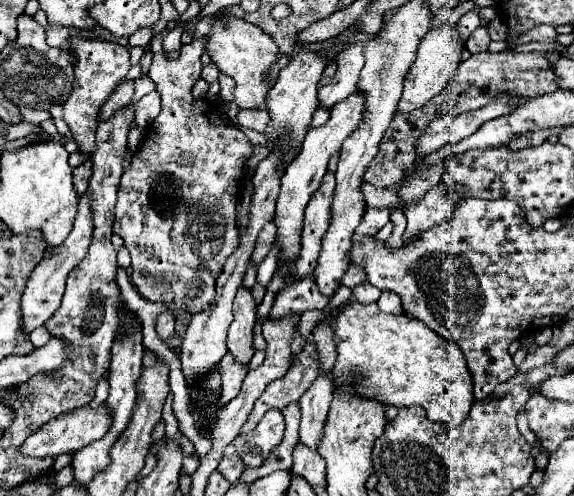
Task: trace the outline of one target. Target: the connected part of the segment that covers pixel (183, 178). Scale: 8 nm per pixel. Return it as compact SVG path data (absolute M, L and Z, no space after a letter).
M162 31L150 41L154 62L148 72L156 84L156 92L162 96L162 110L148 126L140 150L130 158L130 164L124 170L114 214L114 234L124 240L124 246L132 256L132 282L146 300L164 302L172 308L196 314L212 306L212 298L216 296L216 276L220 276L224 260L236 250L238 186L244 178L244 164L254 148L242 128L224 120L214 104L192 96L192 88L202 74L200 54L204 52L205 37L182 46L180 56L168 60L162 50L166 35L167 32Z

